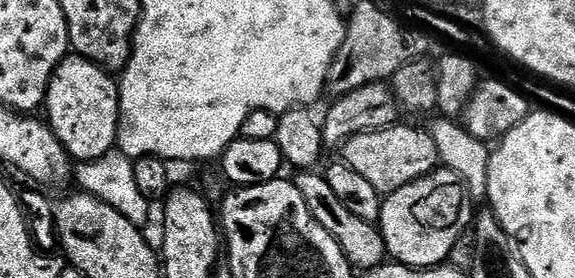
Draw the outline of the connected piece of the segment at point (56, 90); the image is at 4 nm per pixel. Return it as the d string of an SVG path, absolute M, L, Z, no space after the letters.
M70 54L62 60L49 83L44 111L49 111L47 123L74 161L103 158L114 151L119 122L119 84L110 73L86 56Z

